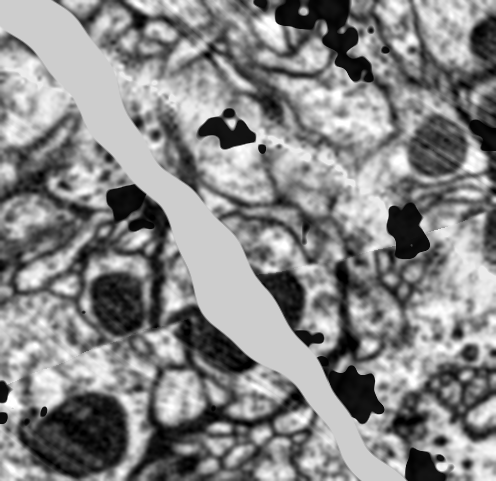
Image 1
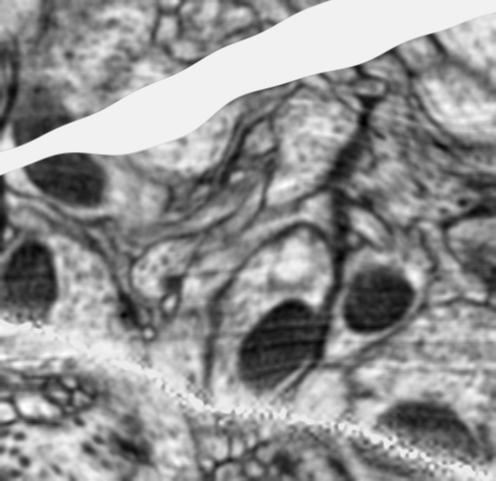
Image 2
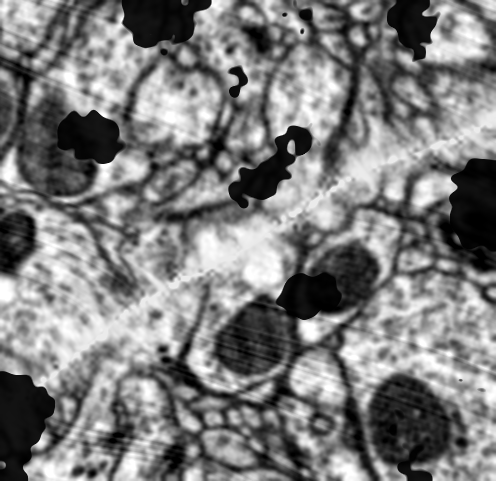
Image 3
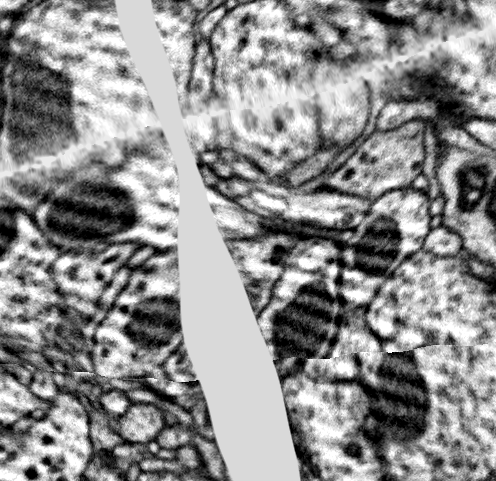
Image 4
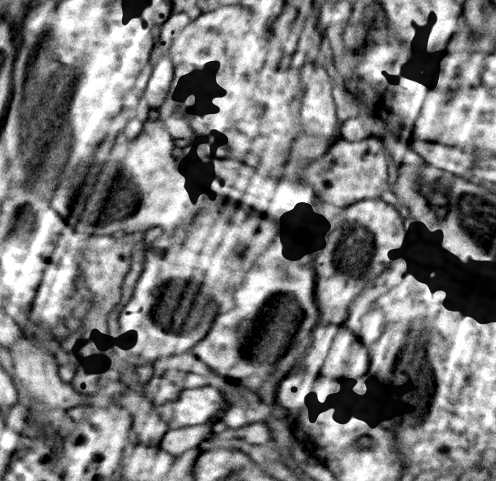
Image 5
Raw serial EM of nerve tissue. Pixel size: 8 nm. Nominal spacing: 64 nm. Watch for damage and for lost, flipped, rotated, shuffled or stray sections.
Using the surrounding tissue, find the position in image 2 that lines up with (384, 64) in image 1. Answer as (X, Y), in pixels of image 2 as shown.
(96, 45)

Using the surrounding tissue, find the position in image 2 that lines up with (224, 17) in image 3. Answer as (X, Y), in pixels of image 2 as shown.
(219, 21)

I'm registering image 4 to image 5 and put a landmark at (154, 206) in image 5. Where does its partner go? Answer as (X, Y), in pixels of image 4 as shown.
(151, 224)

